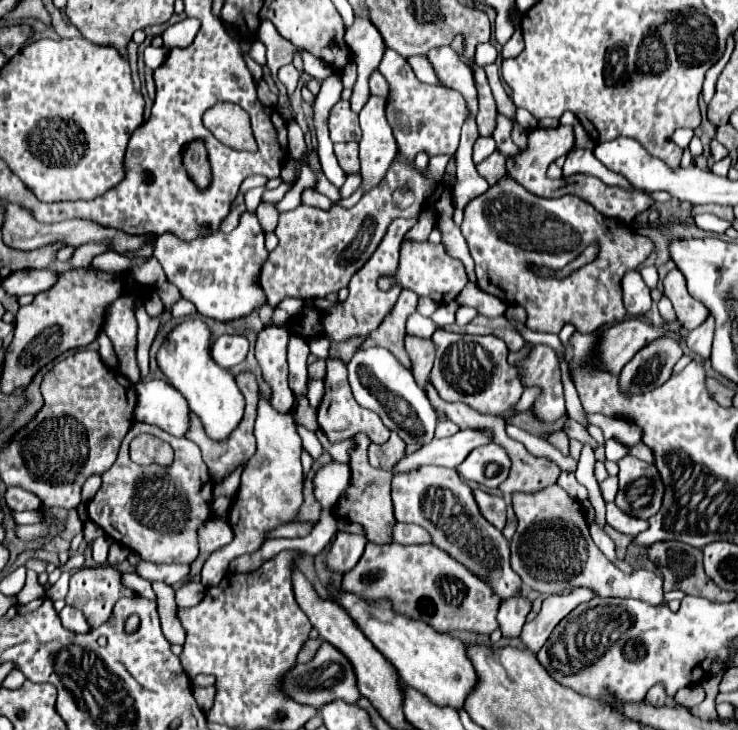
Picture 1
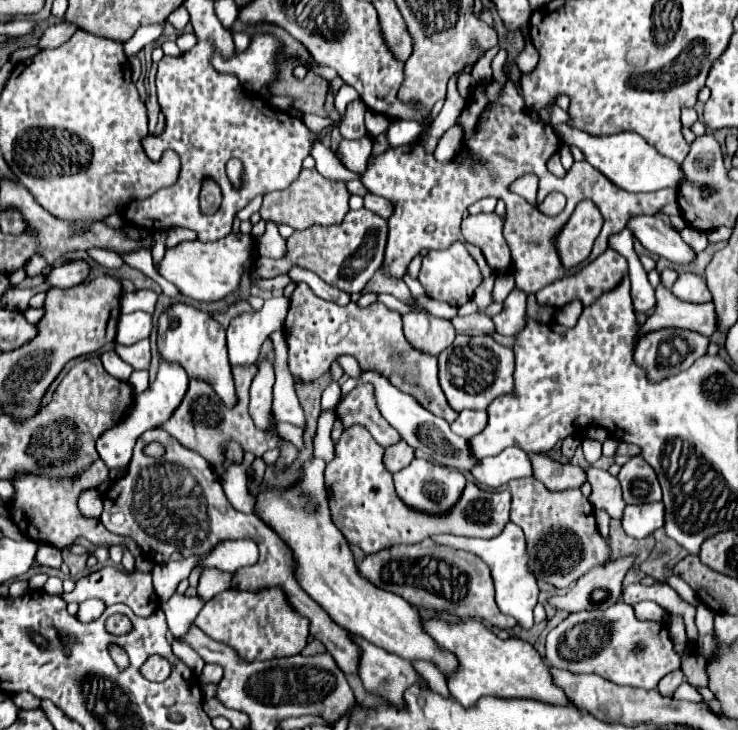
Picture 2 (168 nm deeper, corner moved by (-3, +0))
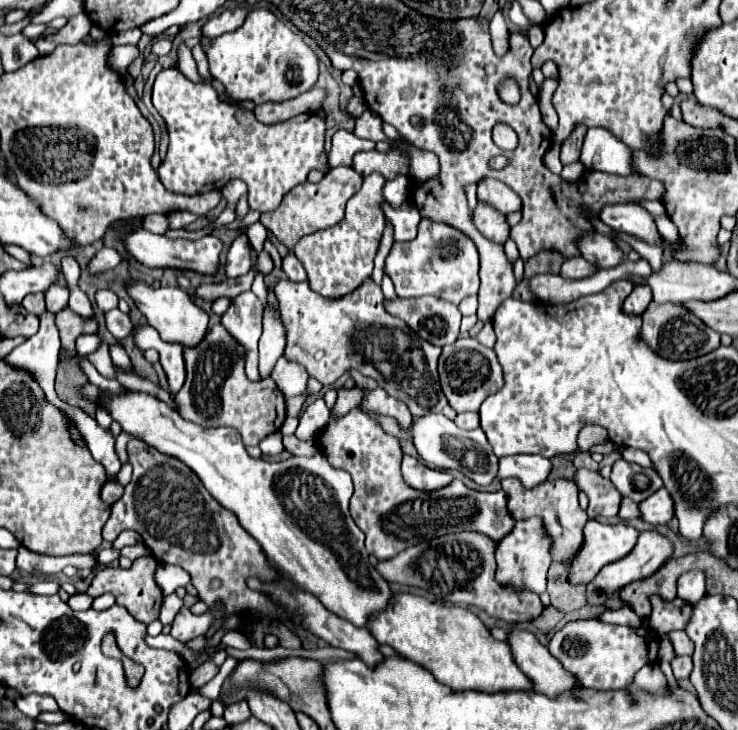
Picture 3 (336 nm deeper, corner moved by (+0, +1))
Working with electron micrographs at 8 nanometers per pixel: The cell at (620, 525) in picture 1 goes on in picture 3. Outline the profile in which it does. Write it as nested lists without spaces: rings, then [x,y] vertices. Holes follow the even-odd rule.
[[[661,487],[649,499],[639,503],[639,509],[641,509],[641,517],[651,525],[665,525],[675,515],[673,499],[665,487]]]

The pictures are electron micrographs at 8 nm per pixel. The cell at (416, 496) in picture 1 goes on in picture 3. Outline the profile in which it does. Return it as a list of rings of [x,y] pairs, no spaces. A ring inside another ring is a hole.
[[[403,455],[401,471],[403,471],[405,483],[411,485],[413,489],[421,489],[421,491],[435,491],[453,481],[453,475],[449,471],[429,469],[427,465],[423,465],[419,459],[415,459],[411,455]]]

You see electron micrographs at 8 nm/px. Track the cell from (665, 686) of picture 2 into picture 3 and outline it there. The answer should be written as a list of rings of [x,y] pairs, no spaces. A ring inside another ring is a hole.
[[[675,657],[671,661],[671,667],[673,667],[675,679],[687,679],[693,671],[693,659],[691,657]]]

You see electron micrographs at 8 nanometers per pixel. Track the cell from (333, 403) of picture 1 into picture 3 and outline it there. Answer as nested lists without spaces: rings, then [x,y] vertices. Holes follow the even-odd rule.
[[[377,387],[373,391],[365,391],[365,409],[363,411],[369,415],[385,413],[389,417],[397,417],[401,421],[401,425],[411,425],[411,419],[413,419],[407,405],[397,401],[389,393],[385,393],[381,387]]]

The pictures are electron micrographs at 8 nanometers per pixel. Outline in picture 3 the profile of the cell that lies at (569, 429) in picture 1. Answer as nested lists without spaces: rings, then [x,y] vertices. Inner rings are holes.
[[[623,448],[622,457],[631,463],[637,463],[645,468],[655,469],[648,454],[639,449]]]

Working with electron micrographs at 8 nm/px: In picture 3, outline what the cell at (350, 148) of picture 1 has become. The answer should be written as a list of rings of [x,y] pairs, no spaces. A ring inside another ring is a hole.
[[[337,131],[333,135],[333,147],[329,151],[329,165],[339,167],[339,165],[351,165],[353,155],[359,151],[371,151],[375,145],[369,139],[361,139],[355,133],[349,131]]]

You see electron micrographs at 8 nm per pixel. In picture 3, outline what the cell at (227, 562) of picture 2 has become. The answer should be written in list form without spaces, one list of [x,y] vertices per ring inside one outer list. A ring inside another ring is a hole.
[[[159,563],[155,569],[155,583],[163,591],[163,595],[175,593],[177,587],[185,587],[189,581],[191,581],[189,573],[185,573],[185,569],[181,569],[177,565]]]

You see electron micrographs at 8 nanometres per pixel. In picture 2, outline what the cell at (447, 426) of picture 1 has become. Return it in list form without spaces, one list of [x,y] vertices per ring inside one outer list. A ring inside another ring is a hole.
[[[464,410],[464,412],[460,412],[458,420],[450,424],[450,428],[454,434],[458,434],[462,438],[472,438],[480,430],[484,430],[486,422],[488,422],[486,410]]]

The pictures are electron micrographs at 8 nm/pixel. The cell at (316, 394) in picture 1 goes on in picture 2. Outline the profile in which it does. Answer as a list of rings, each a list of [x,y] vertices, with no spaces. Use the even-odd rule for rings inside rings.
[[[332,382],[324,392],[322,392],[322,408],[330,410],[336,406],[336,402],[340,400],[340,384]]]

